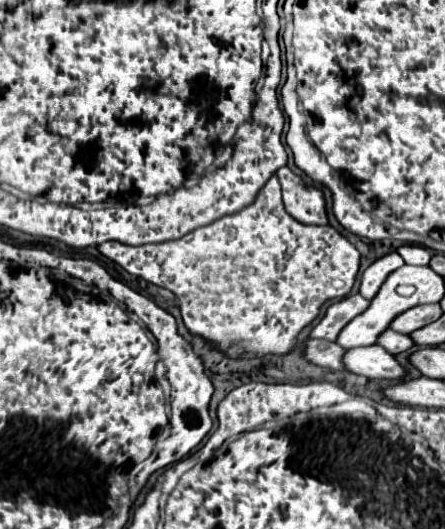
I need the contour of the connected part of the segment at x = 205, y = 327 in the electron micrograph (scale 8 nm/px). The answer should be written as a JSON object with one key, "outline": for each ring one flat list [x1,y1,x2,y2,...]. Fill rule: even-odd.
{"outline":[[276,175,268,179,264,191,260,191,256,203,252,203,248,211,240,211,240,215,228,215,228,219,218,219,216,223,196,229,178,241,148,247,124,247,122,243,112,241,102,243,98,249,108,259,122,265,128,273,170,289,180,301,180,311,186,327,192,329,194,335,202,335,210,345,232,357,264,357,290,353,296,347,296,335,300,333,300,329,314,321,314,305,318,307,326,299,346,297,354,285,360,267,358,249,334,227,302,225,284,211,280,183],[176,275,192,275,192,279,176,281]]}

